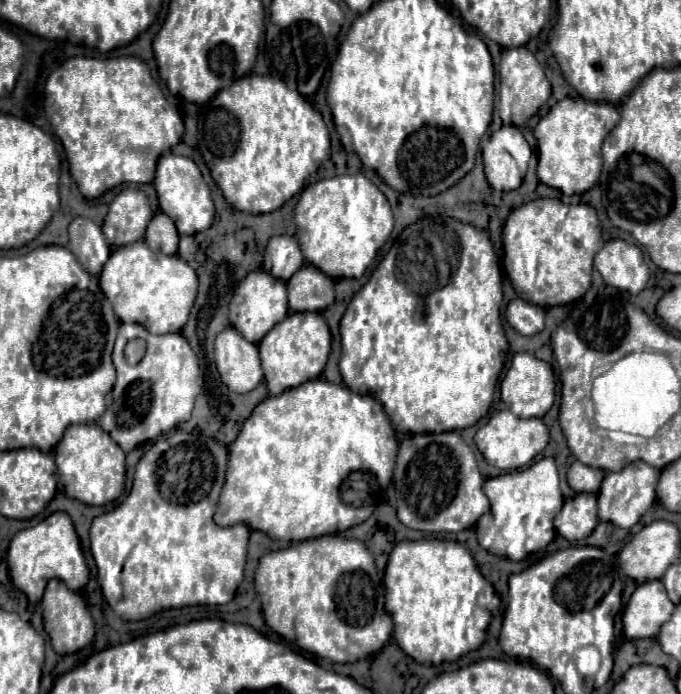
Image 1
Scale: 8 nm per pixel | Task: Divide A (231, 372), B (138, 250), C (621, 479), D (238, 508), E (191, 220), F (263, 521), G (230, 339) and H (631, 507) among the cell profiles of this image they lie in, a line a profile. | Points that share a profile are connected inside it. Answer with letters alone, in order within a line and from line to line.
A G
B
C H
D F
E

